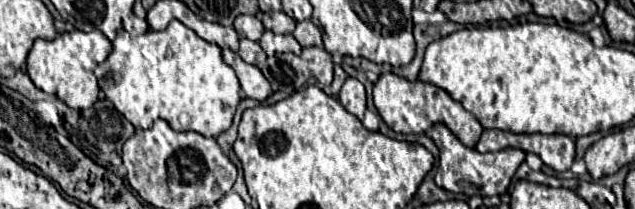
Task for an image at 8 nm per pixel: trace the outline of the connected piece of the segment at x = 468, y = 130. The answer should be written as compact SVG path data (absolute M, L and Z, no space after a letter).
M394 73L382 75L374 85L374 105L384 123L396 133L426 133L434 123L444 123L466 147L474 147L482 135L482 125L468 113L462 103L454 101L444 89L432 83L410 83Z

